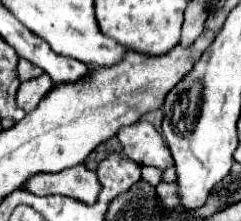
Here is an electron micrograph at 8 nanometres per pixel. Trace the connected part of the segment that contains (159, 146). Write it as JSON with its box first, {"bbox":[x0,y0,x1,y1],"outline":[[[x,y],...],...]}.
{"bbox":[116,121,174,169],"outline":[[[148,121],[126,125],[116,133],[116,137],[126,157],[136,161],[138,165],[152,165],[158,169],[168,169],[170,165],[174,165],[174,159],[162,135]]]}

